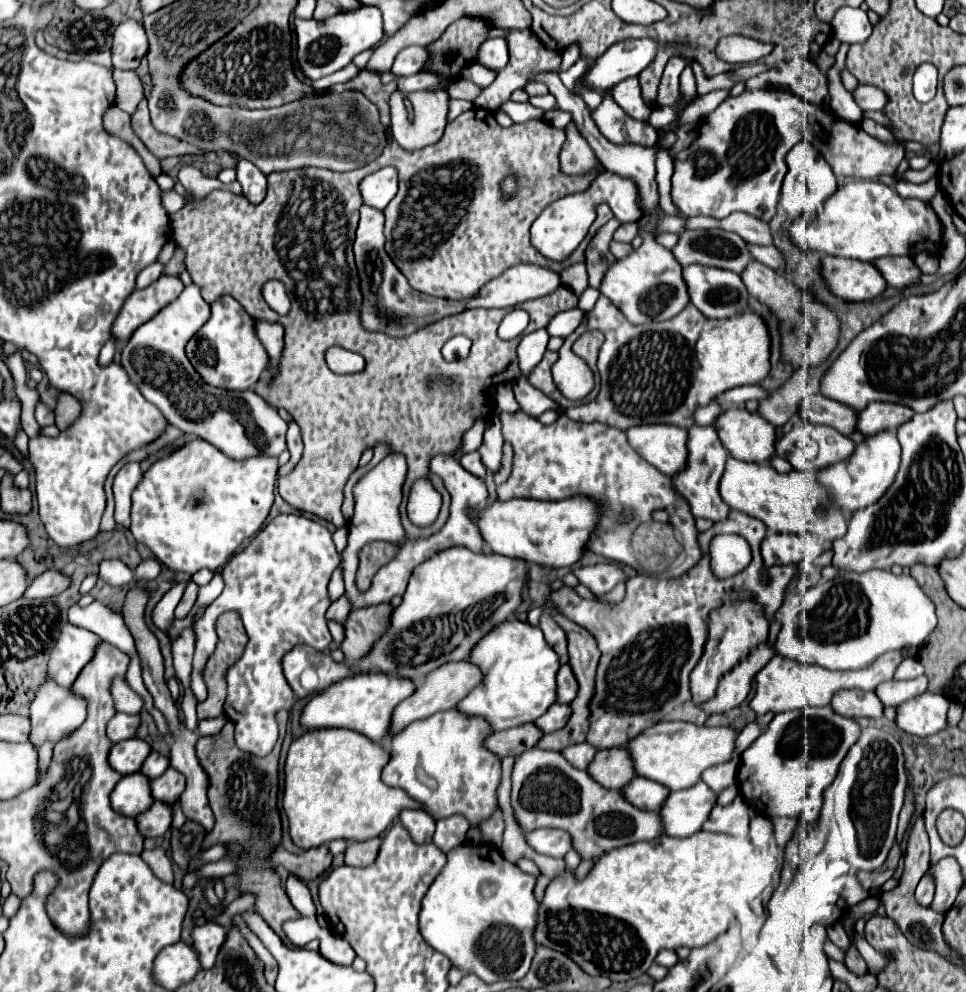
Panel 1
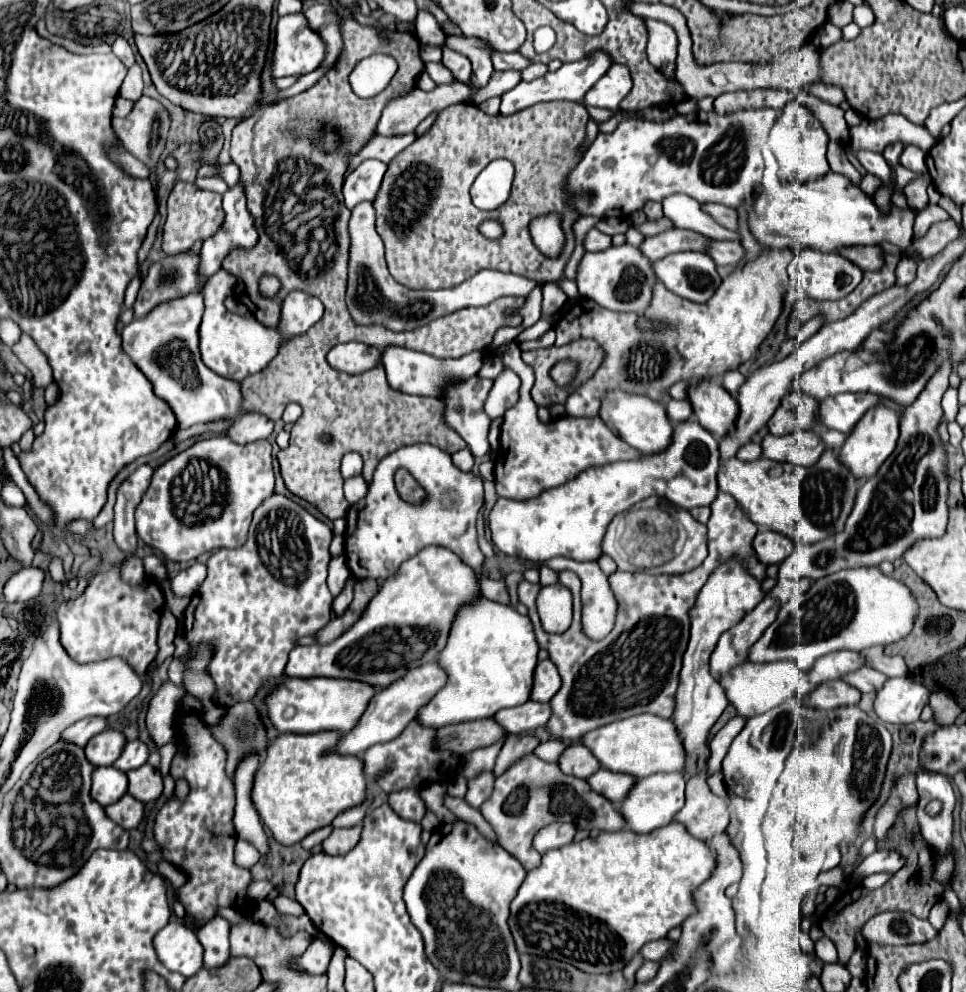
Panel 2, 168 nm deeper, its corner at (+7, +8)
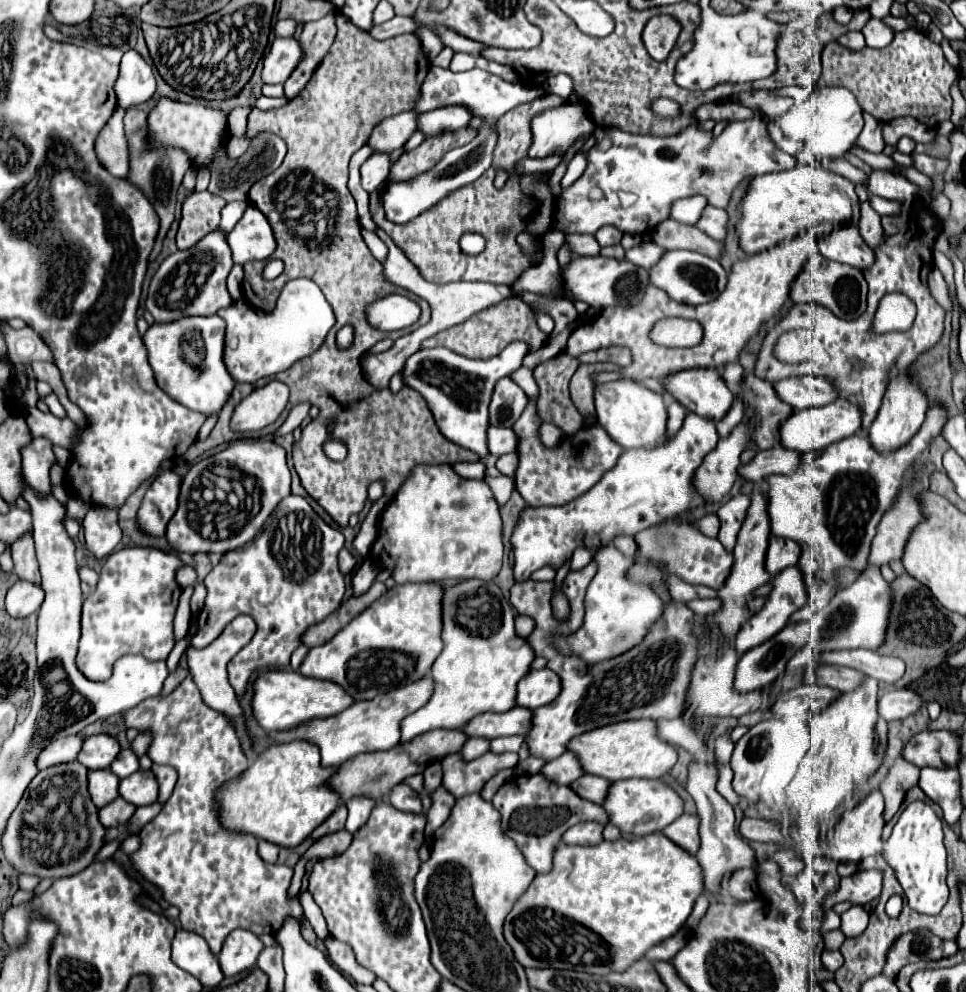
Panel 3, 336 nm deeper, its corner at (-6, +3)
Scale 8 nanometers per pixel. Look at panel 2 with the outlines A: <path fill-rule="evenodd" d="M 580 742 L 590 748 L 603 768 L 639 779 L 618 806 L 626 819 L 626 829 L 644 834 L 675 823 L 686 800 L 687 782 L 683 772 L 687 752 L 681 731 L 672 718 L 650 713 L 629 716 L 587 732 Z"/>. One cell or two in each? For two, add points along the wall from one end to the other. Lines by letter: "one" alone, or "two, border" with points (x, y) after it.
A: two, border (682, 773), (677, 771), (659, 772), (638, 778)

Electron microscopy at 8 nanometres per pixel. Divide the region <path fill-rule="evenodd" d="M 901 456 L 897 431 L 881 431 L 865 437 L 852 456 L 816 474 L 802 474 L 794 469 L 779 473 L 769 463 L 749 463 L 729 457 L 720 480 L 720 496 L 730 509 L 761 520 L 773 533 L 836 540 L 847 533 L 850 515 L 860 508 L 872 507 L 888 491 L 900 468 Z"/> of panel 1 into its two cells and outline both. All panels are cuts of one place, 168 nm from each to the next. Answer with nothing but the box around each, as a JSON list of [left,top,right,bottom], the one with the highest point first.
[[816,431,902,516],[719,457,849,540]]

